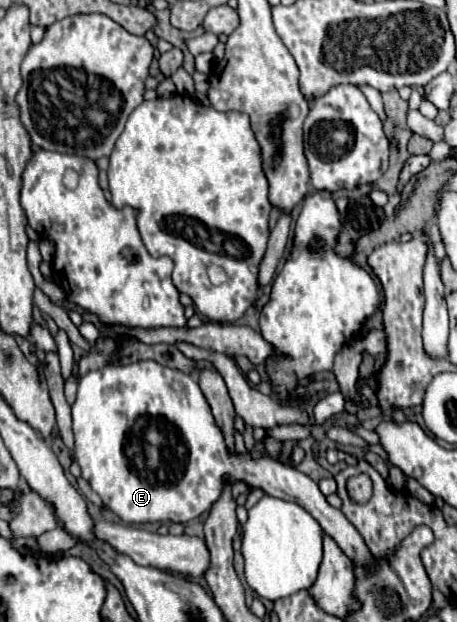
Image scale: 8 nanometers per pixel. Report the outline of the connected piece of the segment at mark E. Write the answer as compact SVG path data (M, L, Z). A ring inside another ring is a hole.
M141 360L141 362L133 362L133 364L127 364L127 366L121 366L121 364L107 364L99 370L89 370L81 380L79 380L79 390L77 390L77 400L75 404L71 406L73 410L73 434L75 434L75 460L77 464L81 466L81 476L91 484L91 488L101 496L103 504L113 512L117 514L125 524L153 524L153 522L177 522L177 524L185 524L193 518L199 518L201 514L209 512L211 506L221 498L223 490L225 490L225 484L235 484L235 482L245 482L249 488L259 488L263 490L267 496L273 496L273 498L281 498L281 500L287 500L287 502L295 502L299 504L301 508L305 508L311 516L315 516L315 520L319 520L321 528L325 530L327 536L331 536L337 546L351 558L355 560L357 564L365 564L371 560L371 552L369 548L363 544L363 538L359 536L359 532L355 530L355 526L343 516L341 510L335 510L327 500L325 496L321 494L317 482L313 482L309 476L301 474L299 470L295 470L293 466L281 462L281 460L271 460L269 456L261 456L261 458L253 458L249 452L245 454L239 454L239 452L229 452L227 444L225 444L225 436L221 432L221 428L217 426L213 414L211 414L211 408L207 404L207 398L205 394L201 392L199 388L199 382L191 376L191 374L185 374L177 368L167 368L167 366L161 366L159 362L155 360Z

